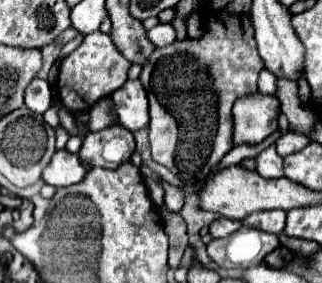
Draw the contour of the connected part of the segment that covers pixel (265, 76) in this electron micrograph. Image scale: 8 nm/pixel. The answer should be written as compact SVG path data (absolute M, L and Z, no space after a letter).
M268 69L260 71L260 79L258 79L258 91L266 93L266 95L274 95L276 93L276 75Z

